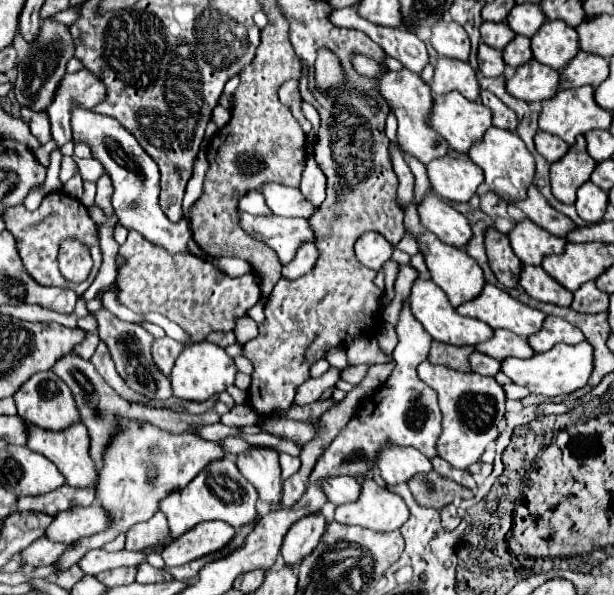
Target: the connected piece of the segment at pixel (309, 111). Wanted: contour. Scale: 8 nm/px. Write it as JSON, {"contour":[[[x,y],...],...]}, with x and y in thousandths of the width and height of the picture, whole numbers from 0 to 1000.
{"contour":[[[492,168],[492,188],[495,188],[495,195],[508,205],[508,225],[505,225],[505,239],[502,239],[502,259],[508,259],[508,245],[511,245],[511,232],[515,232],[515,225],[518,225],[518,208],[521,208],[521,195],[518,195],[518,188],[515,188],[515,182],[508,178],[508,175],[502,175],[502,171],[495,171]]]}

